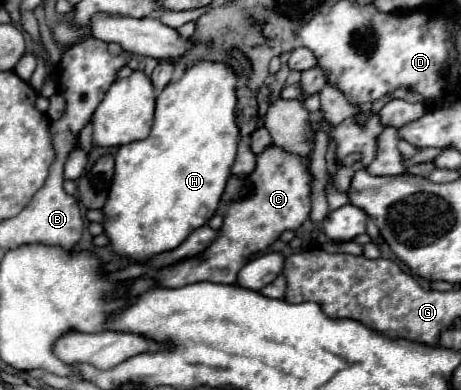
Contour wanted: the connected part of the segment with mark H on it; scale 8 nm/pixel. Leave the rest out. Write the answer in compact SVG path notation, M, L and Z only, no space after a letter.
M198 60L184 70L184 76L170 82L156 98L154 126L146 140L120 146L116 154L116 172L108 202L102 208L106 220L104 230L112 240L114 252L128 258L148 258L180 246L196 228L208 224L218 208L220 196L236 158L238 126L236 126L236 70L226 62Z

